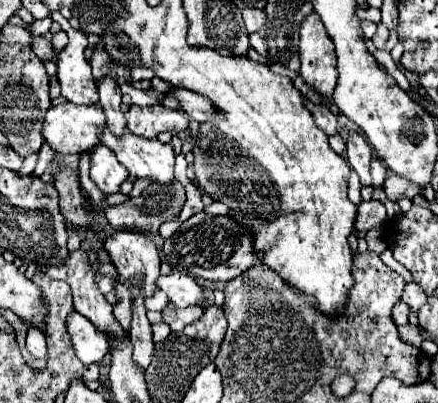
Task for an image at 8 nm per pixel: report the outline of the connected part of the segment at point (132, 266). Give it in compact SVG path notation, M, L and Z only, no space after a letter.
M115 231L105 241L105 251L115 265L119 279L129 279L135 273L145 273L143 293L149 297L157 291L155 281L159 273L159 253L151 237L137 231Z

